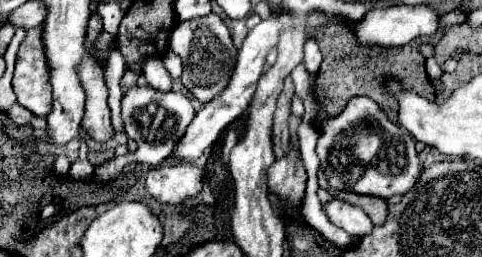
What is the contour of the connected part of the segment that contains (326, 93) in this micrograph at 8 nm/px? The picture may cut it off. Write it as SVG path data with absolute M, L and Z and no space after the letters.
M330 22L328 26L318 28L310 38L318 42L320 52L324 56L322 66L318 70L318 76L316 76L316 84L314 84L314 100L318 104L318 118L314 122L316 128L322 126L324 118L334 118L334 116L342 114L342 110L346 108L346 104L354 96L372 98L388 114L388 118L392 122L396 122L396 102L392 102L392 98L388 98L382 92L380 82L384 76L394 76L406 88L418 92L420 96L424 96L428 100L436 100L436 90L434 90L426 70L424 70L426 58L418 50L420 42L412 42L408 46L396 46L396 48L362 46L356 42L354 32L348 30L348 26L344 26L342 22Z

